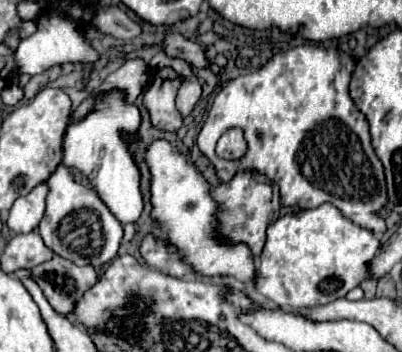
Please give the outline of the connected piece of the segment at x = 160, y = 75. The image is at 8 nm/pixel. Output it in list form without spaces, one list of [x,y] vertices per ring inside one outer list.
[[[161,68],[143,92],[143,106],[151,116],[151,124],[159,130],[175,132],[183,124],[183,118],[175,108],[179,84],[181,76],[173,68]]]

